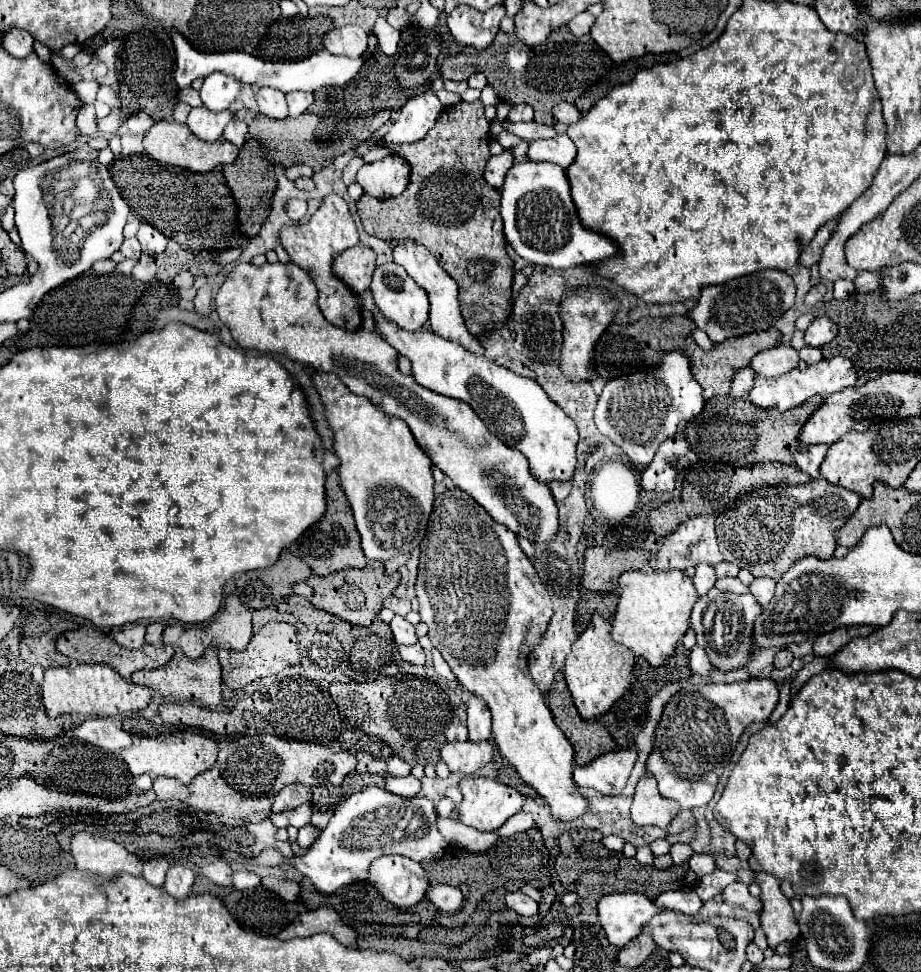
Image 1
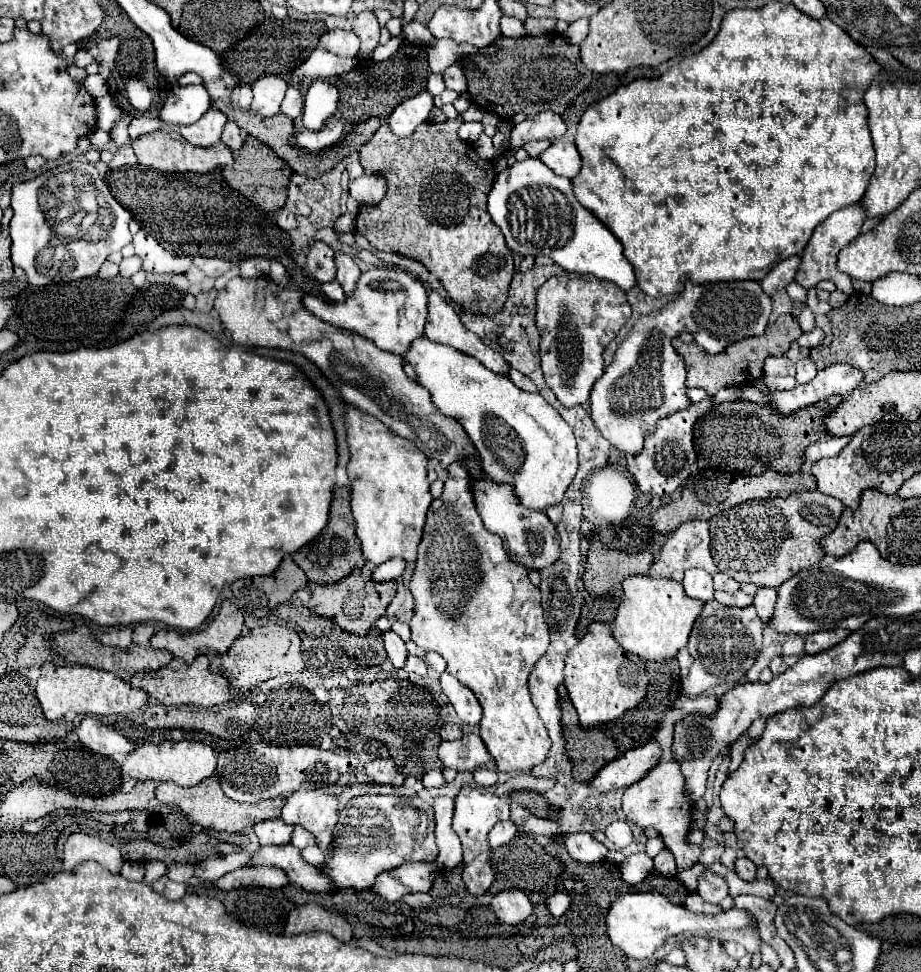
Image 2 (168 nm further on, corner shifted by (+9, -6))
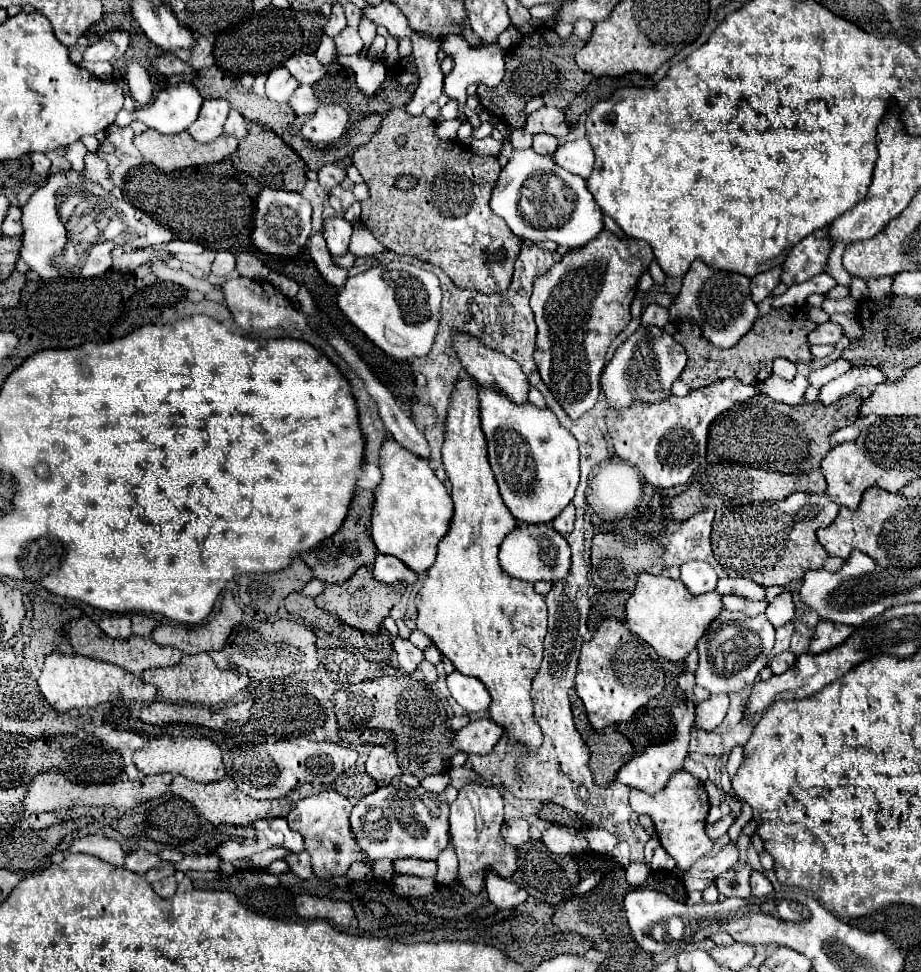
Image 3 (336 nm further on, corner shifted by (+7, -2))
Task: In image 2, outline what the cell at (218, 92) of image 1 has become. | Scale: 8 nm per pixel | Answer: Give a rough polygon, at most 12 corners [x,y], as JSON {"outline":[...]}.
{"outline":[[205,85],[173,87],[159,117],[191,125],[211,109]]}

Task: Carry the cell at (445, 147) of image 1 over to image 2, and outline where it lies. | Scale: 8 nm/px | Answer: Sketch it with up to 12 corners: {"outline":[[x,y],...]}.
{"outline":[[383,123],[359,149],[387,197],[357,231],[493,317],[513,255],[487,213],[493,163],[457,129]]}

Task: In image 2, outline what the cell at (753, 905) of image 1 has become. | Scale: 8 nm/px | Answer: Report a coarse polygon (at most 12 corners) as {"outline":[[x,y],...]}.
{"outline":[[705,873],[697,893],[707,903],[727,897],[727,883],[719,875]]}

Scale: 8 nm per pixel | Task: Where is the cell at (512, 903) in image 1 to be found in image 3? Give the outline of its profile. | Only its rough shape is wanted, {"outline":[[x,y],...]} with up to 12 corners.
{"outline":[[485,877],[489,901],[513,909],[527,891],[503,877]]}

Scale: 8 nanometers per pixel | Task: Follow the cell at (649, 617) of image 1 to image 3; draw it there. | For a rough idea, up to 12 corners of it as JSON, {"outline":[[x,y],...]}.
{"outline":[[643,573],[627,625],[663,659],[683,661],[721,613],[719,593],[691,595]]}

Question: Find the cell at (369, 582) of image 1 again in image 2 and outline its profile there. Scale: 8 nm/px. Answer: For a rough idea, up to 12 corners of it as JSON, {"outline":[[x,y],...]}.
{"outline":[[353,571],[327,587],[311,583],[311,613],[367,635],[385,615],[395,581]]}

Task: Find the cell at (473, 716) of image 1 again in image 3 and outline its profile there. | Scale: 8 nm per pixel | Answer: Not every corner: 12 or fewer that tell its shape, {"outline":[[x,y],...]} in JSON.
{"outline":[[453,671],[449,691],[467,713],[489,709],[491,695],[479,679]]}

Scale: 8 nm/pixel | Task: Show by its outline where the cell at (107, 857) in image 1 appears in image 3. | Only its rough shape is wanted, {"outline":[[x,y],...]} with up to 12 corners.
{"outline":[[99,835],[75,839],[69,851],[87,853],[117,867],[125,853]]}

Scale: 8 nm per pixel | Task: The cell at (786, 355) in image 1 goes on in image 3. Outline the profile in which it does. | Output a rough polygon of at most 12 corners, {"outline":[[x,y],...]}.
{"outline":[[787,359],[773,361],[773,373],[793,381],[796,364]]}

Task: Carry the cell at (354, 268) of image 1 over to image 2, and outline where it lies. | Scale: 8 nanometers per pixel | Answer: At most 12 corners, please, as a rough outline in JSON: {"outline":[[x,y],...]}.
{"outline":[[313,241],[307,269],[321,281],[337,275],[335,251]]}

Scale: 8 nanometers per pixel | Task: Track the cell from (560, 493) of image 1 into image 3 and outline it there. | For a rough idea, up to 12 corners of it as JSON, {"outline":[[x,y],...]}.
{"outline":[[571,503],[553,519],[553,529],[561,535],[573,531],[575,505]]}

